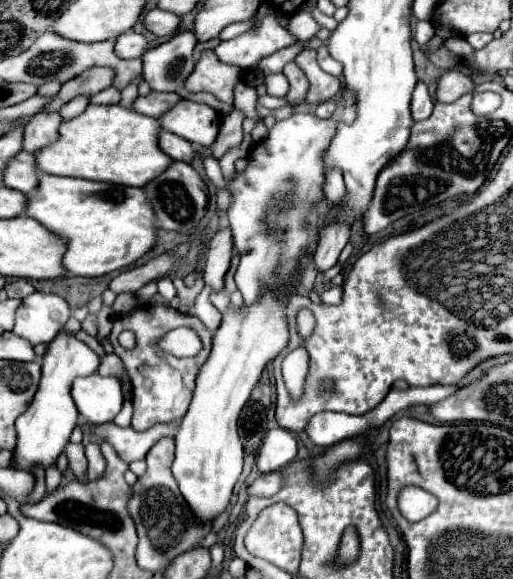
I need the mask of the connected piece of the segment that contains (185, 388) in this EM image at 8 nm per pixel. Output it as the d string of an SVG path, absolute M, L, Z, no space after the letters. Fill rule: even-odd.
M141 306L137 310L133 310L131 314L123 314L123 316L115 316L113 318L113 330L109 336L115 354L121 358L131 384L133 384L133 428L143 432L147 428L151 428L157 422L179 422L193 398L193 388L195 388L195 378L197 372L201 368L201 364L205 364L205 360L209 358L211 346L213 346L213 332L197 318L191 314L181 314L173 308L167 306ZM177 326L191 326L197 330L197 334L203 340L203 350L193 356L193 358L175 358L171 354L165 354L157 342L169 332L169 330L177 328ZM123 330L131 330L137 338L137 346L133 350L123 350L117 342L119 332Z

